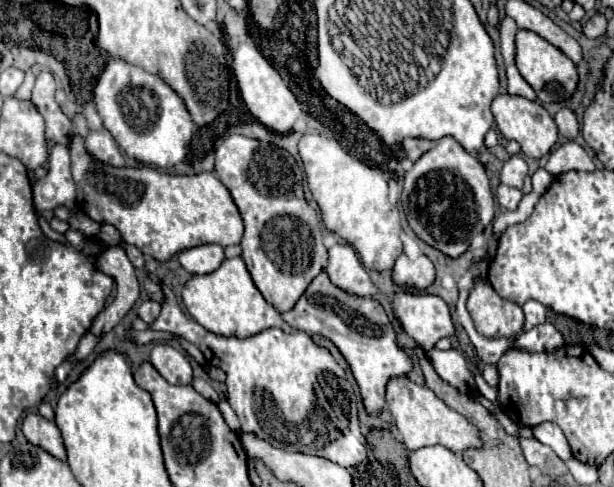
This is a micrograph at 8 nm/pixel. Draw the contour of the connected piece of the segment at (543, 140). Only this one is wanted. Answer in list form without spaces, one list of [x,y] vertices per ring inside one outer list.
[[[502,93],[502,95],[496,95],[496,99],[492,101],[492,115],[498,121],[500,133],[506,139],[518,141],[522,147],[522,153],[526,157],[540,159],[542,155],[550,153],[552,145],[558,141],[558,127],[554,123],[554,117],[538,101],[530,101],[520,95]]]

